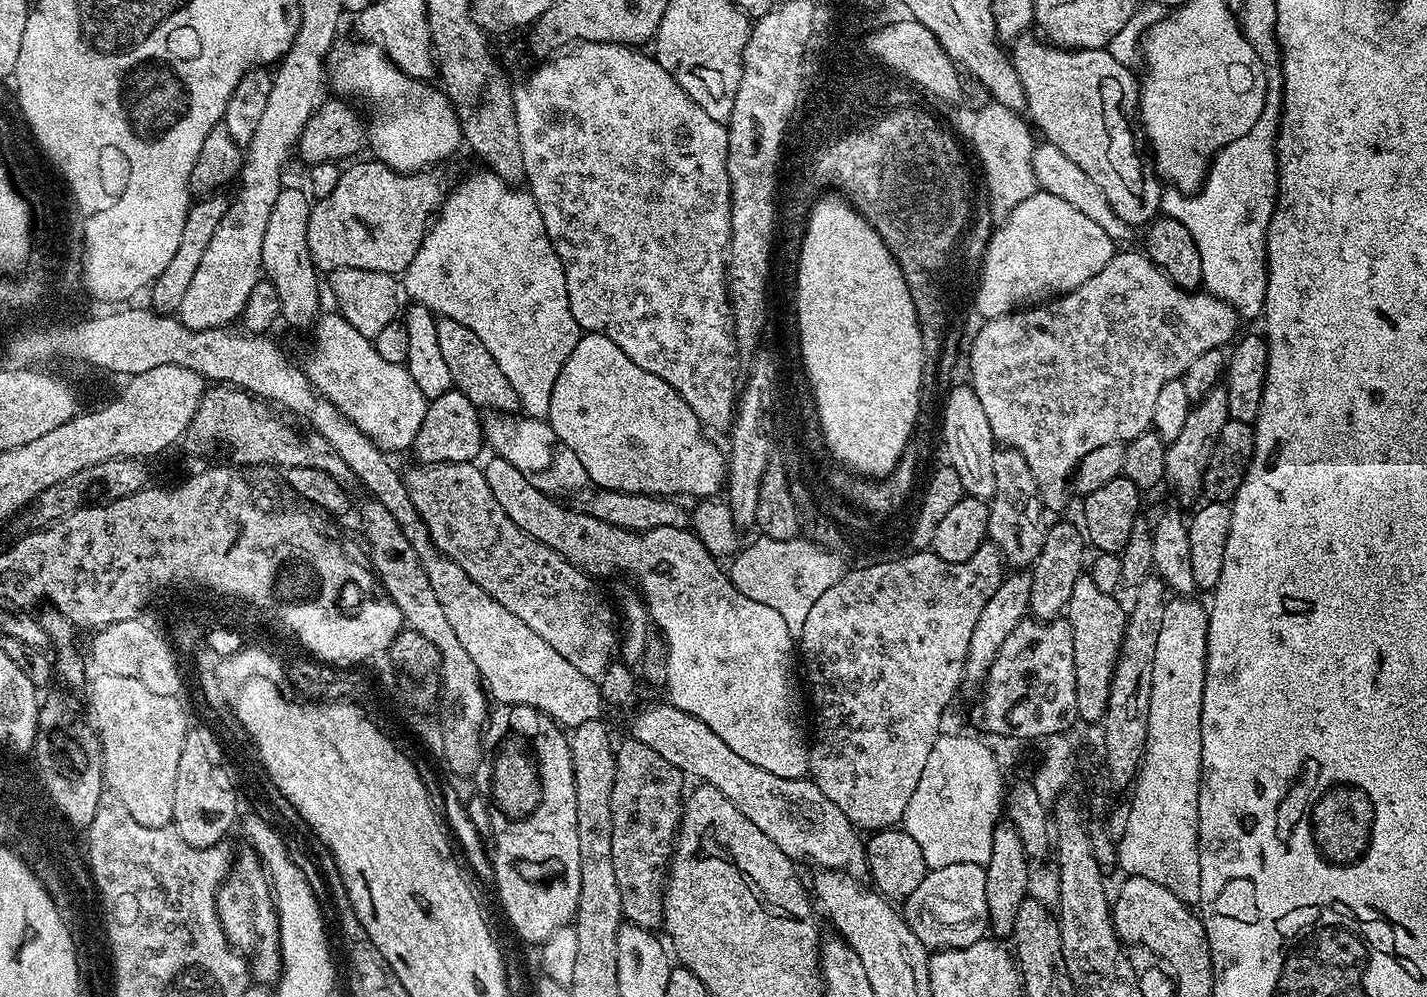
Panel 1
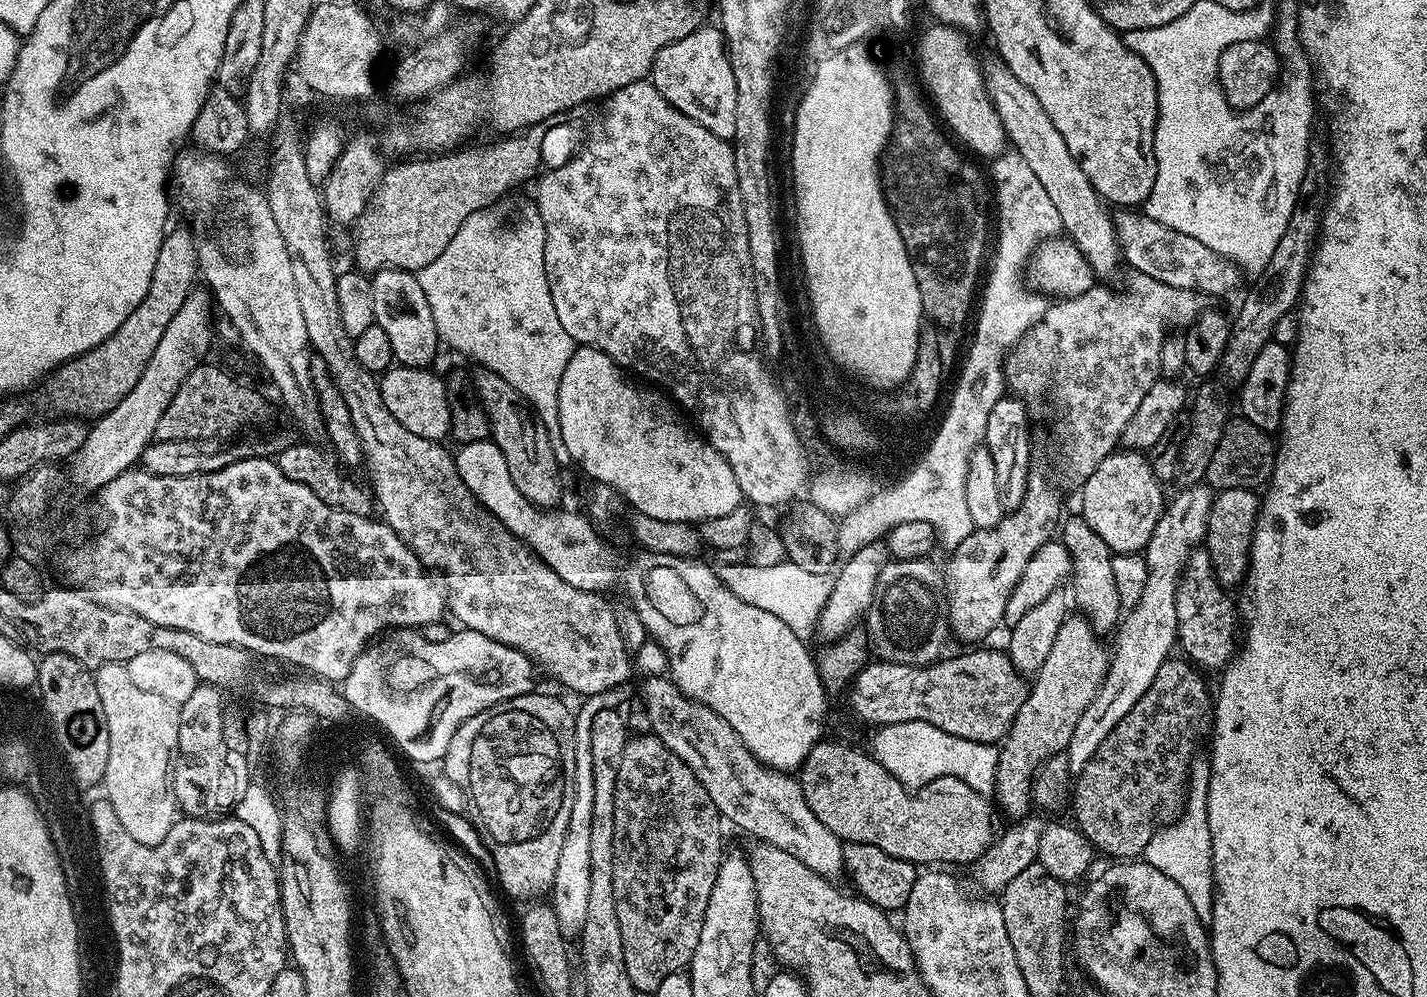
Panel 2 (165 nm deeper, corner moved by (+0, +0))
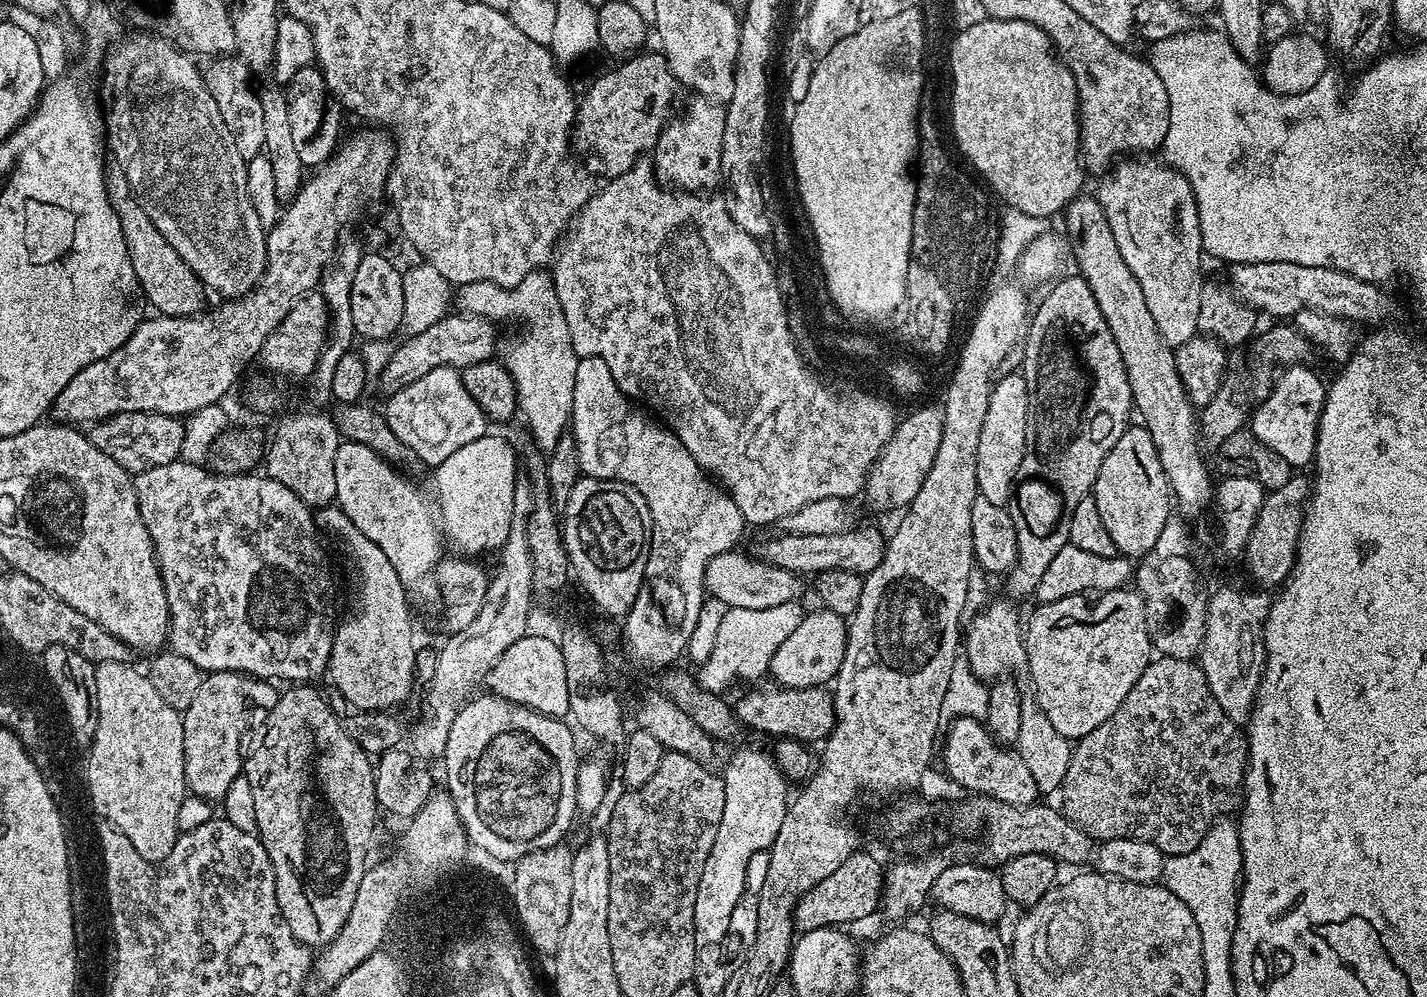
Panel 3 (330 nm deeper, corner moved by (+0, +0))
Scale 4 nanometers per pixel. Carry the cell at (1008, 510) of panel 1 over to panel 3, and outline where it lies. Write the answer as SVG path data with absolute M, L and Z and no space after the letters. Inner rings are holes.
M1023 371L1008 372L992 386L990 402L986 406L986 422L982 422L982 438L978 438L978 466L976 490L979 496L994 506L1005 506L1011 501L1016 487L1018 466L1026 446L1028 421L1028 391Z

